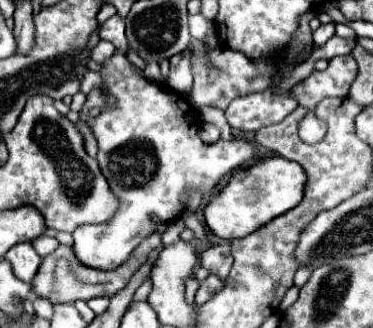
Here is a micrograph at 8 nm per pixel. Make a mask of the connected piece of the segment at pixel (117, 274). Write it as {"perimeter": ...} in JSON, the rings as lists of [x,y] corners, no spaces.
{"perimeter":[[[153,233],[149,235],[133,253],[131,253],[131,259],[127,259],[127,263],[123,263],[123,267],[117,267],[113,271],[95,271],[83,263],[79,263],[79,259],[75,259],[75,253],[73,253],[73,247],[67,247],[67,245],[61,245],[55,253],[47,255],[33,279],[33,293],[35,295],[41,295],[41,297],[47,297],[51,303],[75,303],[77,299],[83,299],[83,301],[89,301],[93,297],[111,297],[115,295],[117,291],[121,291],[131,275],[147,261],[147,255],[161,245],[161,235],[159,233]]]}

